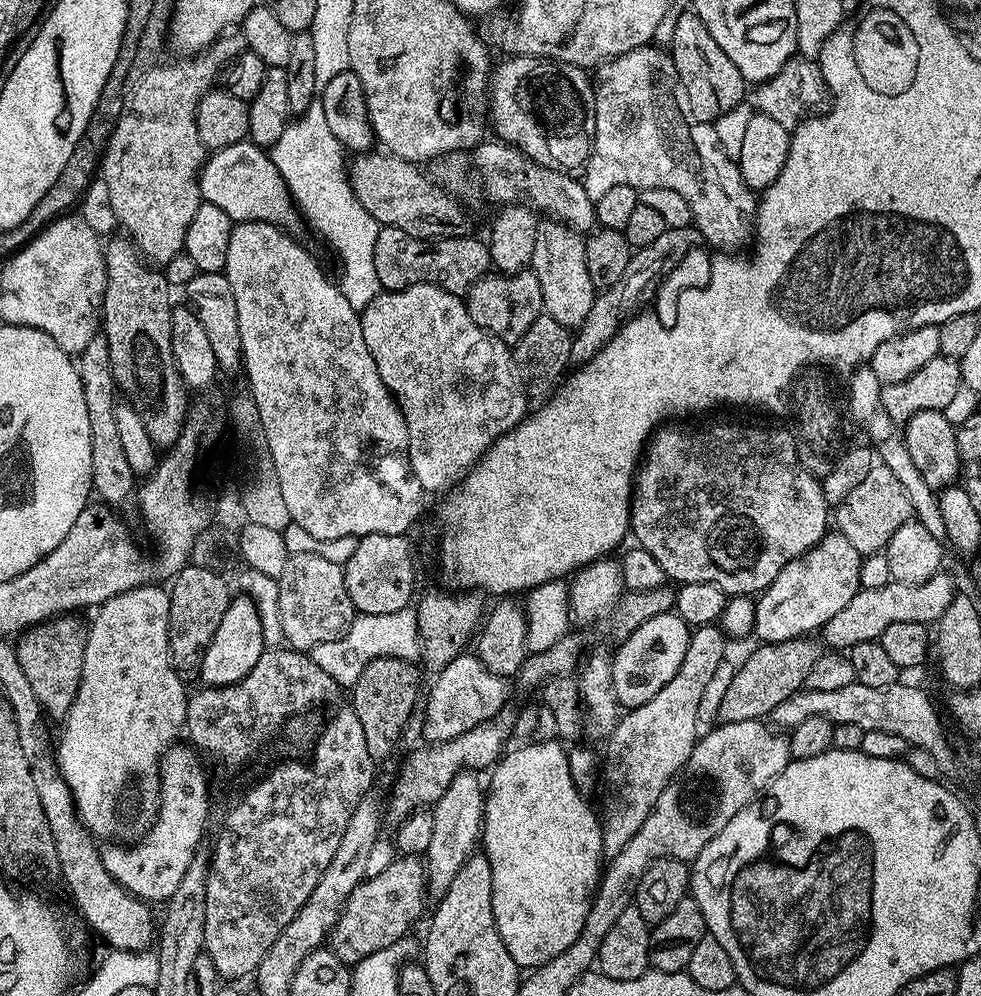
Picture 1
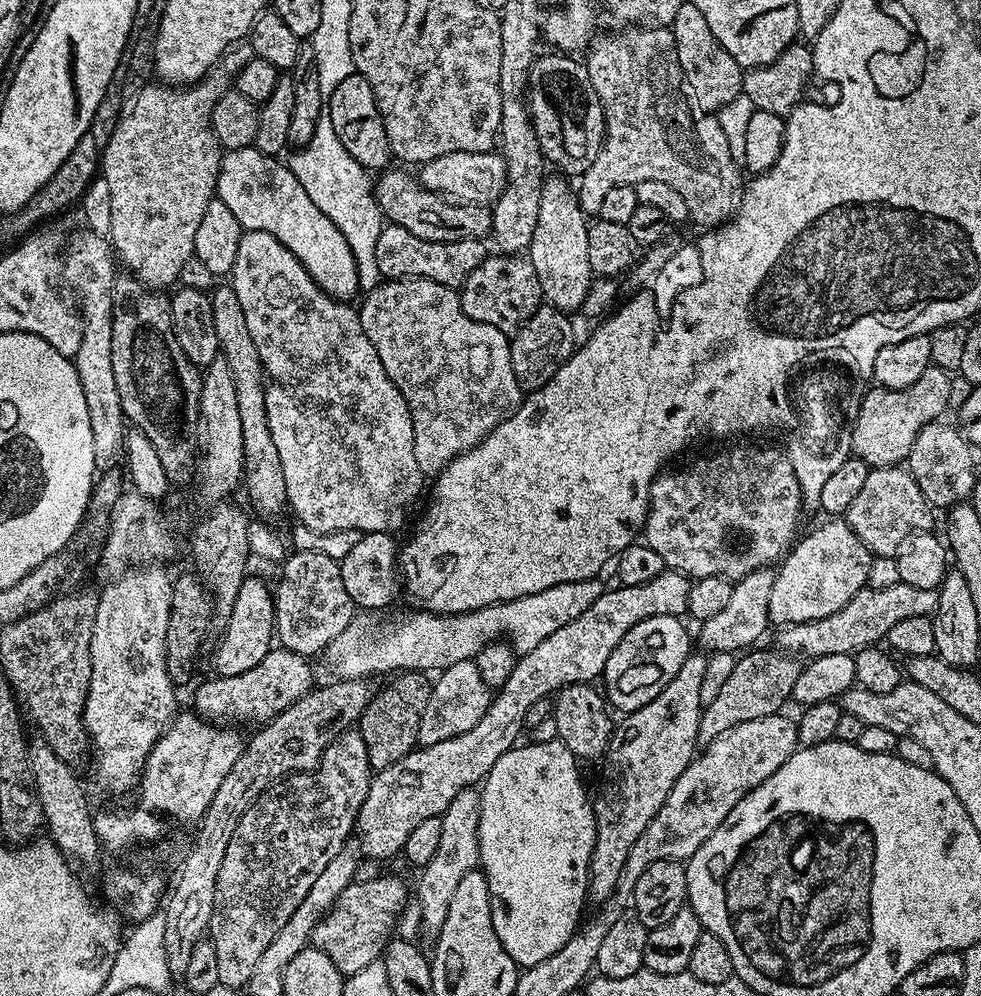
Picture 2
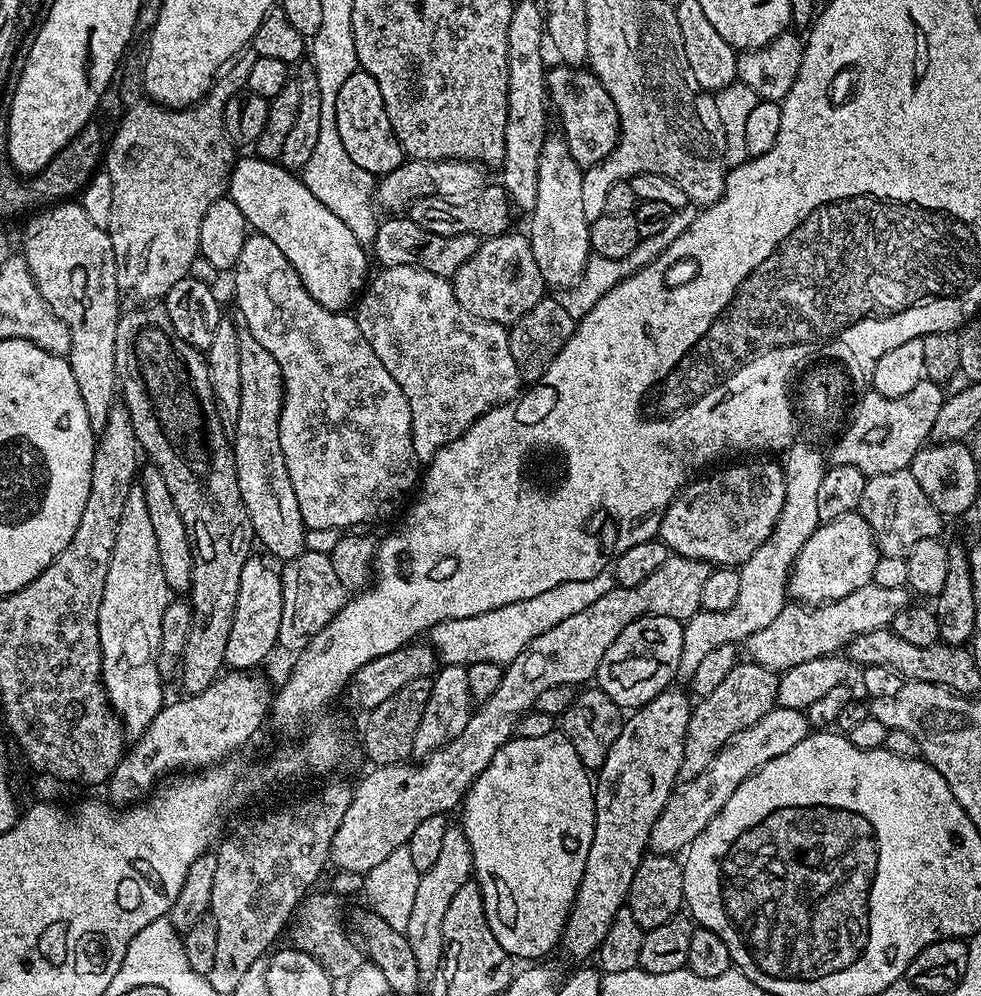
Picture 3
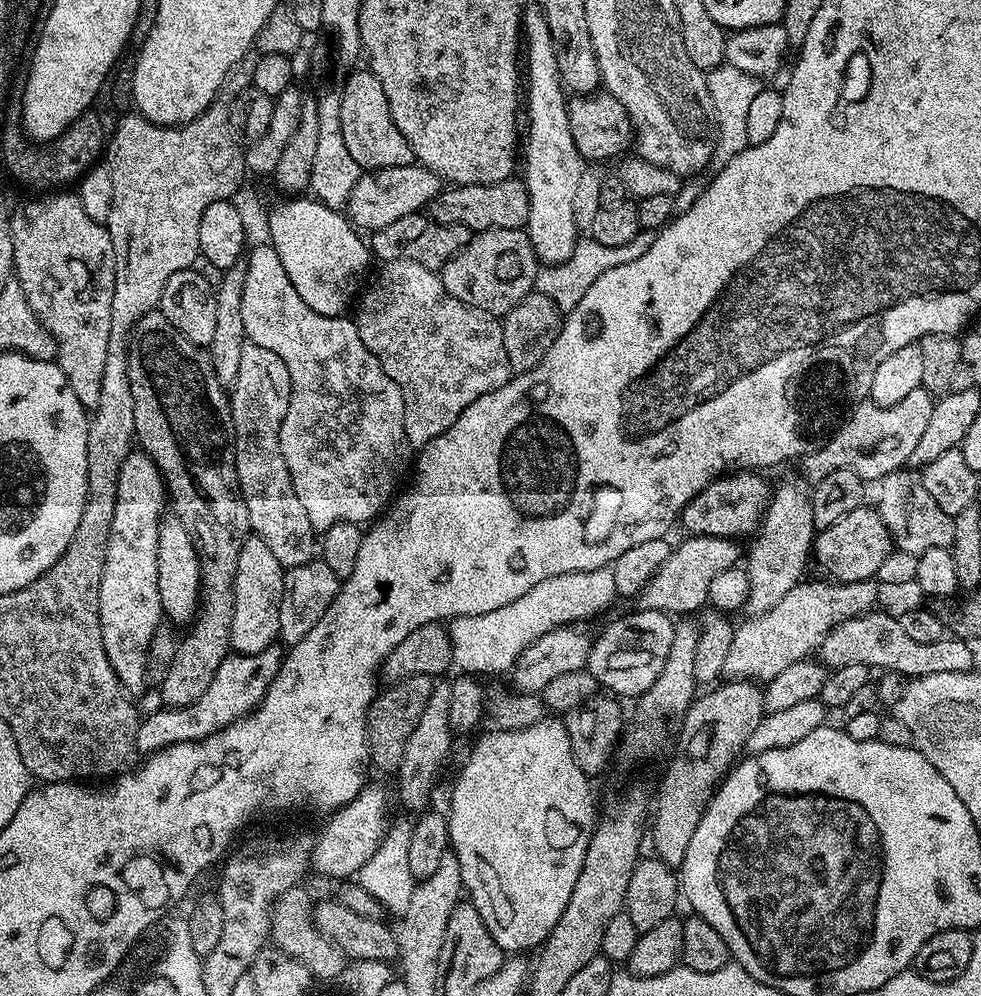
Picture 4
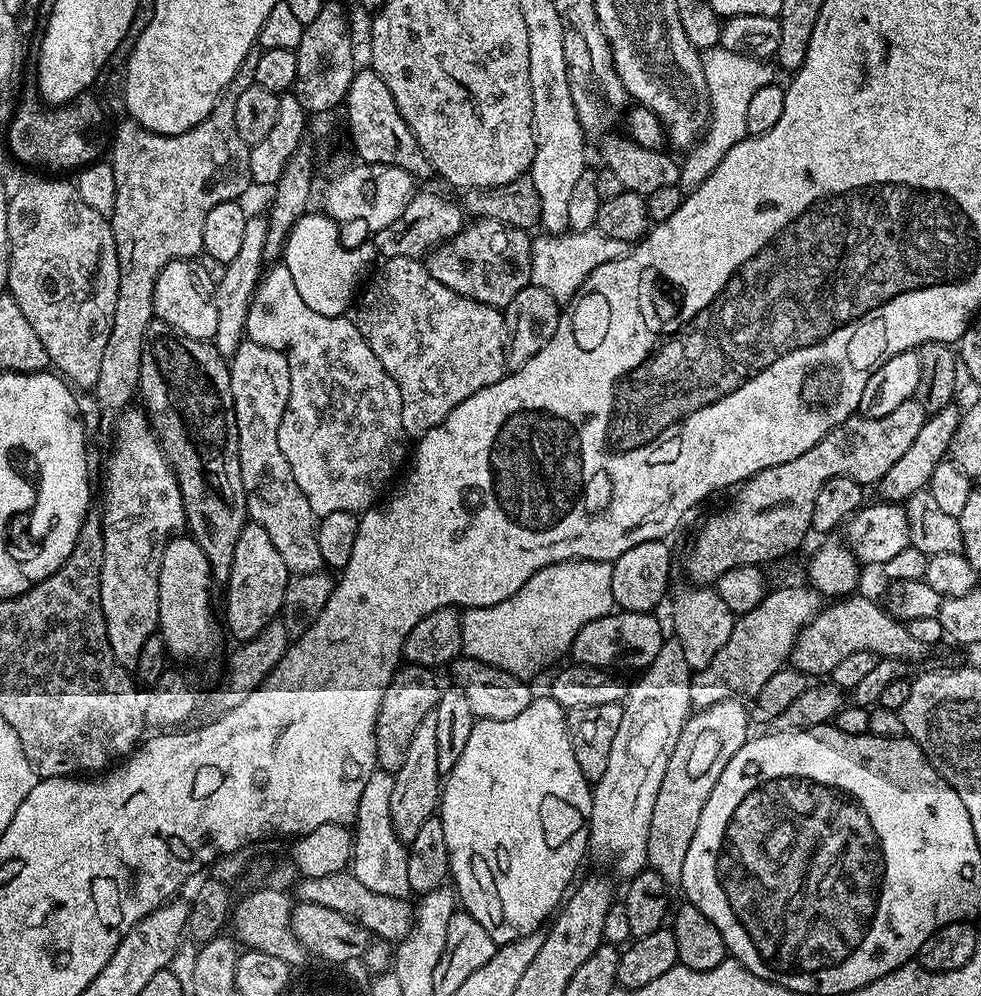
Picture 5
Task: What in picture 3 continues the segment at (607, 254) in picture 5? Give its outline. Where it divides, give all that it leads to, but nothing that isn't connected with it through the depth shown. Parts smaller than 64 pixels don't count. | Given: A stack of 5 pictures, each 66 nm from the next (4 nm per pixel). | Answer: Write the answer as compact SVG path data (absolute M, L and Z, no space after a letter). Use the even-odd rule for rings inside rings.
M692 208L673 209L670 218L667 220L667 226L652 236L641 237L639 244L634 246L634 250L630 254L626 254L624 258L610 259L595 254L591 255L584 266L583 274L576 283L559 295L560 304L573 319L579 320L584 317L597 304L597 300L602 294L610 291L618 282L632 275L638 269L652 264L657 257L664 253L673 244L675 238L680 237L689 229L696 213L697 211Z

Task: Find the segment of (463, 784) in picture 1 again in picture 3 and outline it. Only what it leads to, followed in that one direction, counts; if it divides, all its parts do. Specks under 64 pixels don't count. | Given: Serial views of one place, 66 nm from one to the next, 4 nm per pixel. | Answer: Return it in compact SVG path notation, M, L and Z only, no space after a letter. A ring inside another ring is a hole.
M449 826L444 835L438 858L430 870L420 873L418 890L415 891L414 906L411 907L410 920L403 932L408 939L410 950L414 952L414 959L418 962L421 977L435 976L436 969L440 967L440 955L444 952L444 939L442 938L442 918L446 918L446 910L454 894L462 890L462 886L469 883L472 876L472 851L470 842L466 838L463 827Z

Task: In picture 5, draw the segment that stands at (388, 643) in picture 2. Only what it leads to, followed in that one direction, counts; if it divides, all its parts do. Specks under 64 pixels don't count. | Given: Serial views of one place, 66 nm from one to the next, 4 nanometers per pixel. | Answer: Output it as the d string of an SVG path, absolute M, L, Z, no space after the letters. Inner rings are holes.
M567 560L546 566L538 570L510 598L485 608L470 608L463 613L460 629L462 630L462 649L465 657L480 660L492 667L501 668L522 681L531 681L551 660L567 653L572 647L572 640L582 626L598 618L609 615L616 608L614 590L610 590L612 565L606 560Z

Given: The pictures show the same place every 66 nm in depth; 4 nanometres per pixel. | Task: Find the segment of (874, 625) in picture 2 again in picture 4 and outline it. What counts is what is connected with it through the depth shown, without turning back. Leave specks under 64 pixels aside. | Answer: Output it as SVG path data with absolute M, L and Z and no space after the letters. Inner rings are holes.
M875 579L849 584L824 580L795 584L770 610L749 615L749 620L737 623L723 675L728 680L770 681L794 663L809 659L834 626L877 607L881 589Z

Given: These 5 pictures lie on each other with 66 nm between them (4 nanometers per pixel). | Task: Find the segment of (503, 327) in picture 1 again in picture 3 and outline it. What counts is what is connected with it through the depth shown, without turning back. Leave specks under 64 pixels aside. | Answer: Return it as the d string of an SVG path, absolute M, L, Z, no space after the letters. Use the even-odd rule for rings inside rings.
M523 231L515 232L481 239L476 253L466 262L462 262L462 266L458 266L458 270L450 278L452 289L462 310L466 310L471 316L477 316L479 320L493 320L496 324L511 326L542 298L542 292L540 292L542 281L538 262L534 262L534 250Z

